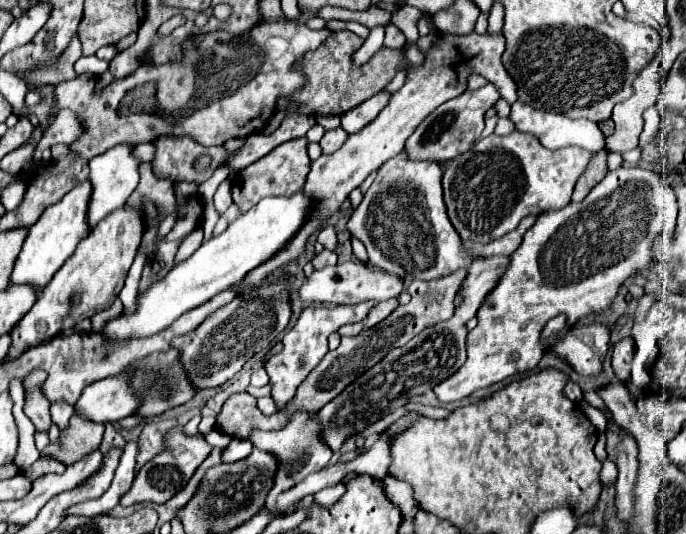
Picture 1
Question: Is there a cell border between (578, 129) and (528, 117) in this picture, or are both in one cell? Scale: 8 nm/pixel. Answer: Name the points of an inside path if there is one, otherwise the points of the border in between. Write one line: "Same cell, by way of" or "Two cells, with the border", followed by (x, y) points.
Same cell, by way of (531, 127)

